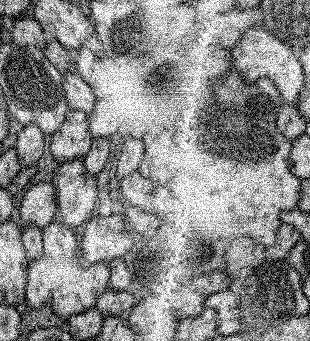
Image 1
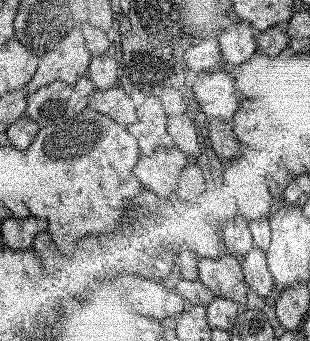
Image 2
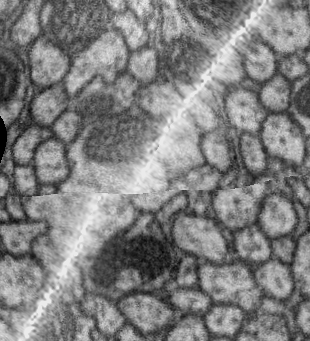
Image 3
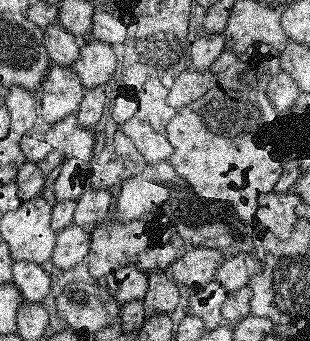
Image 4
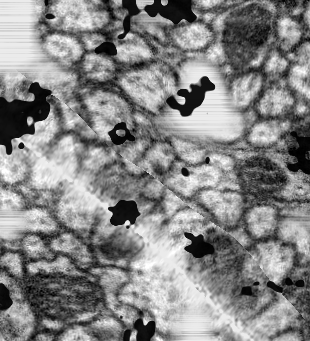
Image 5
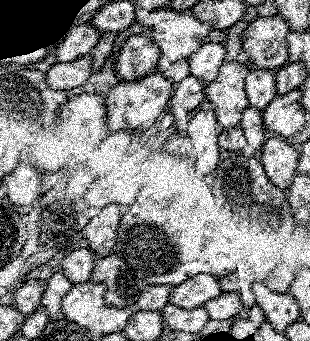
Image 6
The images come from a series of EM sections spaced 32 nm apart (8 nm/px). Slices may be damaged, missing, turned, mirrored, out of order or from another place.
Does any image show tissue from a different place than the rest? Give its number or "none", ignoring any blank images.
none

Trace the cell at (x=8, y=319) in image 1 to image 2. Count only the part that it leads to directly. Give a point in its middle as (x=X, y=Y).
(x=290, y=308)

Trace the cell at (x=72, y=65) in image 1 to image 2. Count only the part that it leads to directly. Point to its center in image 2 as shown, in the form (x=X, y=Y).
(x=272, y=42)

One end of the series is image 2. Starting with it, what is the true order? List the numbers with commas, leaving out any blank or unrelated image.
2, 4, 3, 6, 5, 1

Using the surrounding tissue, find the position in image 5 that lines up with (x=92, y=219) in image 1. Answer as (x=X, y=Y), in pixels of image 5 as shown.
(x=128, y=102)

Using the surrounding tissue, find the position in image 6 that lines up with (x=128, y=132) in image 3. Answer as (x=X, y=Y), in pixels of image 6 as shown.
(x=140, y=244)

